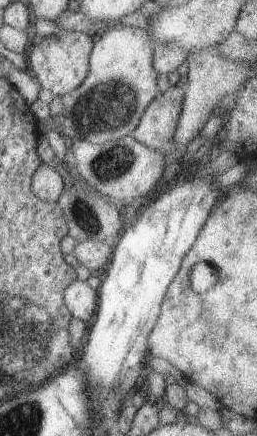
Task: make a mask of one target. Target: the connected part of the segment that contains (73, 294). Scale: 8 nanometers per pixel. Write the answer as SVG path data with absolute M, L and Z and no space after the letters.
M81 280L71 282L63 292L63 303L72 318L88 321L95 316L97 291Z

